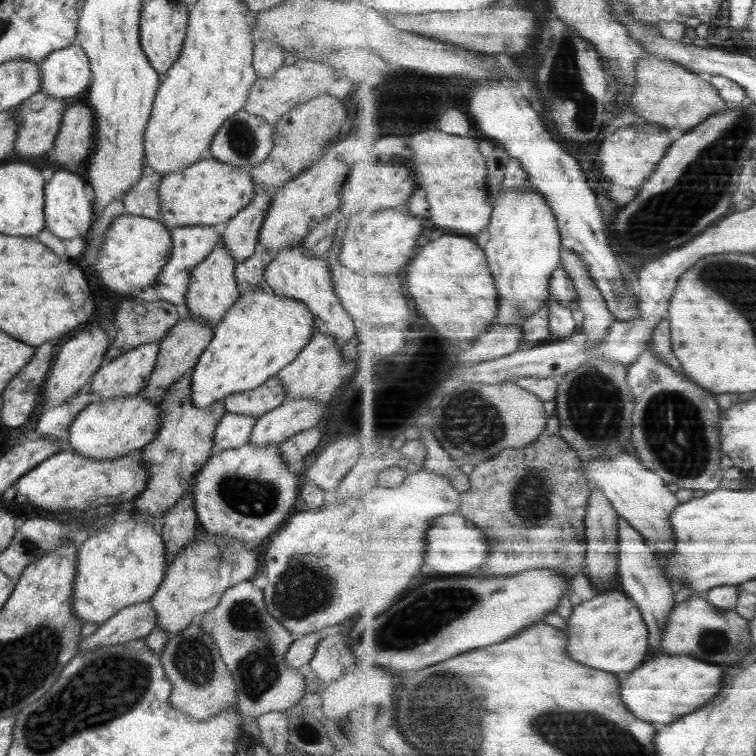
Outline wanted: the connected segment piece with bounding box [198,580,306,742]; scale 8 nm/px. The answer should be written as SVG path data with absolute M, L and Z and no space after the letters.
M250 580L242 581L226 589L218 605L212 608L211 612L198 618L201 629L215 640L221 659L232 673L237 692L237 708L244 717L243 730L254 742L259 742L257 719L260 714L274 711L284 712L292 705L296 705L305 696L306 690L304 670L292 668L285 661L290 646L298 636L288 632L284 625L268 613L264 599L264 590L254 588Z

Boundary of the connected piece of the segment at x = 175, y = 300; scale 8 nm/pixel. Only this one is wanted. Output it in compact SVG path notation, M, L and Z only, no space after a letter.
M206 225L176 227L170 231L172 251L170 251L168 262L162 267L162 272L154 287L160 295L160 302L166 301L175 304L182 310L185 304L185 294L189 287L190 272L197 264L208 258L212 249L220 243L221 235L214 227Z

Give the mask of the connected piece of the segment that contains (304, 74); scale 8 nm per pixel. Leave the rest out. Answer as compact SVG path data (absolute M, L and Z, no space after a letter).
M298 59L292 65L282 65L270 78L258 76L242 109L249 114L262 118L262 120L266 120L270 125L276 126L280 119L290 110L300 107L300 104L308 103L308 100L312 100L312 98L342 87L338 84L336 72L330 70L328 64Z

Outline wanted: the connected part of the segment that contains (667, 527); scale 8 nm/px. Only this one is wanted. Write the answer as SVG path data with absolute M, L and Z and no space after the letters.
M628 451L611 459L604 457L590 459L586 462L584 471L591 486L602 488L607 493L622 518L629 520L634 528L643 532L649 544L653 548L658 548L656 551L660 556L672 556L675 553L678 544L671 516L682 502L678 500L676 493L668 488L668 482L660 476L660 473L649 469L638 455L632 455Z

